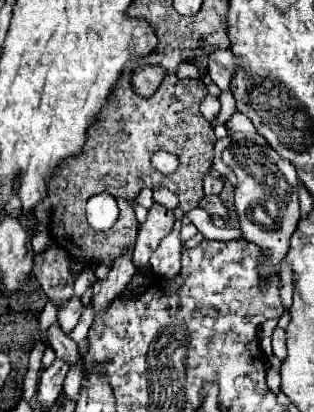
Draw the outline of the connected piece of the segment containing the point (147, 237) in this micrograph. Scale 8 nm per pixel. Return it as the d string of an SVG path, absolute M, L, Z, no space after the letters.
M153 203L145 223L141 223L141 227L139 227L137 241L135 241L133 263L137 265L139 271L145 271L149 267L149 257L157 249L159 241L171 233L173 219L175 219L175 215L171 209L163 207L161 203Z

